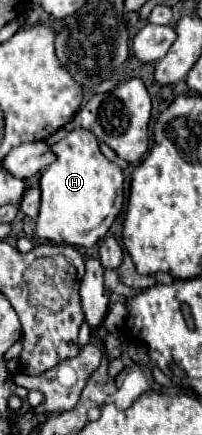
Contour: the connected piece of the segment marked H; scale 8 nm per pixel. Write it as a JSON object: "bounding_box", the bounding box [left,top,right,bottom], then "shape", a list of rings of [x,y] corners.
{"bounding_box":[36,129,122,247],"shape":[[[74,129],[68,137],[52,145],[52,149],[56,161],[40,177],[42,207],[36,219],[36,235],[52,243],[92,247],[106,237],[110,225],[122,211],[122,169],[102,155],[94,133],[86,129]]]}

